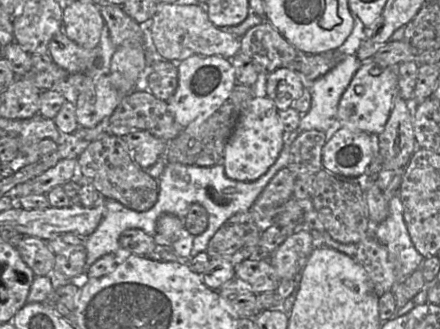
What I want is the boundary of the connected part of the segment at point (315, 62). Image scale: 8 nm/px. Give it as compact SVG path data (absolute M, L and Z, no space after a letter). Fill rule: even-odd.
M267 20L250 28L241 38L240 51L248 56L257 73L269 75L279 68L288 68L295 72L305 88L310 88L313 81L334 68L345 57L339 48L319 54L305 53L295 48Z

